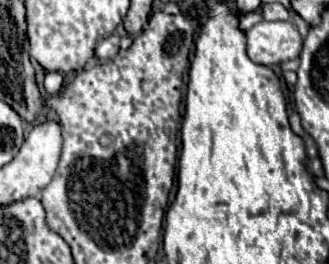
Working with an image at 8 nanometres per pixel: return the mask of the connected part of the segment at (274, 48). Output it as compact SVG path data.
M261 21L247 31L247 55L255 63L277 65L297 59L303 37L291 21Z

